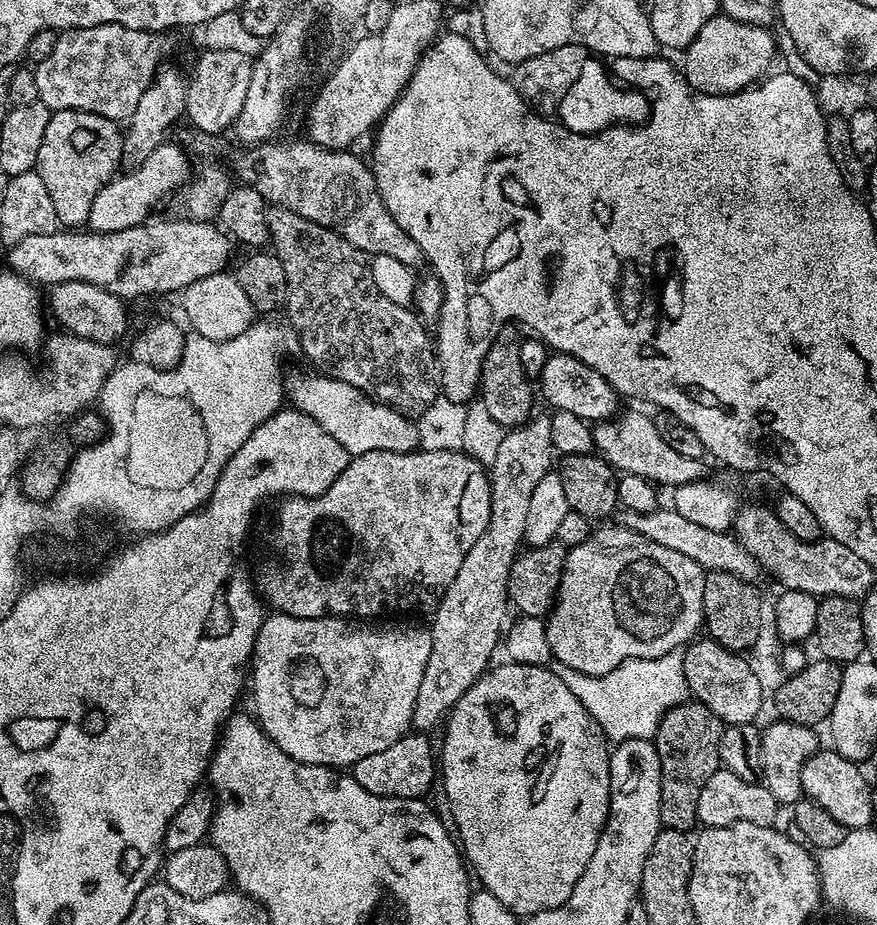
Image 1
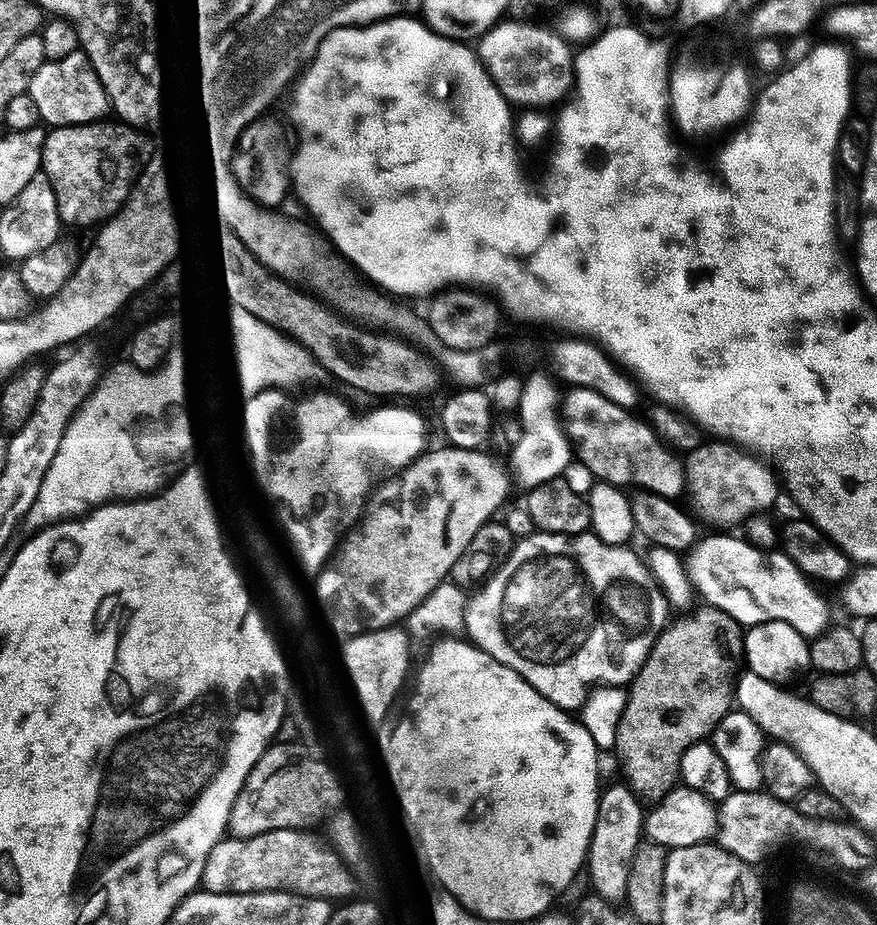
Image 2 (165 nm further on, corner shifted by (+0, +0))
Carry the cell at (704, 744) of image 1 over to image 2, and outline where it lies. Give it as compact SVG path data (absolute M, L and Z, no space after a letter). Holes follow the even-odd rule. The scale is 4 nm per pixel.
M703 607L693 614L689 624L672 622L660 633L648 661L631 681L628 705L620 716L620 734L616 738L616 748L624 759L625 770L628 771L628 787L644 802L659 802L665 797L665 793L677 787L681 779L680 761L688 748L707 741L734 708L732 656L743 655L744 628L720 608Z

